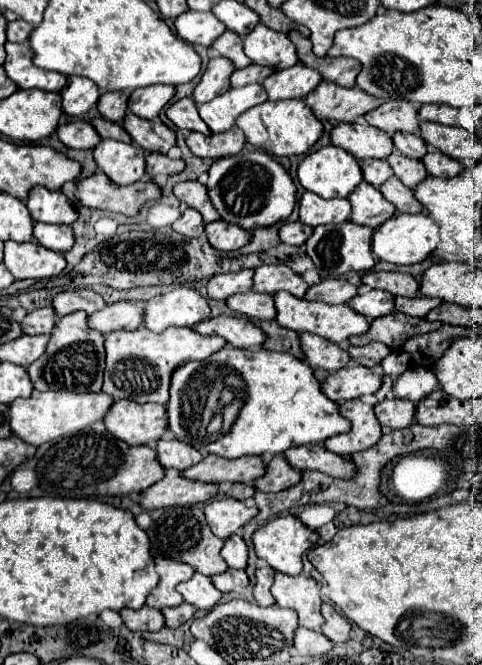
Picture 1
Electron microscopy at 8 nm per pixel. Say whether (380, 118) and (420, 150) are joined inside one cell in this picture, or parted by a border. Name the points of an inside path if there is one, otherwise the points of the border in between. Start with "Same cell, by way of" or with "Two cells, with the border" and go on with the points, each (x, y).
Two cells, with the border (392, 136), (395, 133), (398, 133), (399, 131), (404, 131), (405, 133), (420, 134)

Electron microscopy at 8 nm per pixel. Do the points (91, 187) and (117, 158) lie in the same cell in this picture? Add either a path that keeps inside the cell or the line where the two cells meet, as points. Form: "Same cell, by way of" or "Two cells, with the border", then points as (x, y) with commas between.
Two cells, with the border (98, 170), (103, 171), (113, 183), (120, 186), (132, 185), (137, 181), (144, 180)

